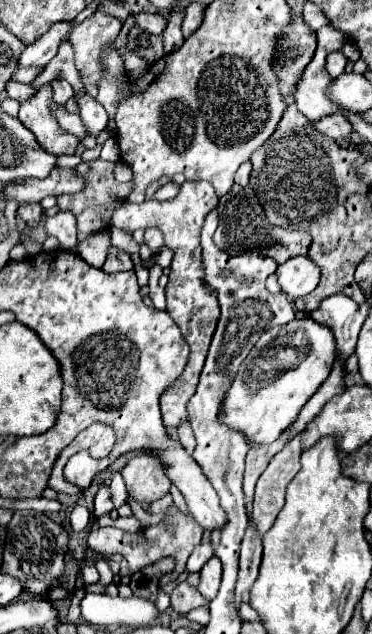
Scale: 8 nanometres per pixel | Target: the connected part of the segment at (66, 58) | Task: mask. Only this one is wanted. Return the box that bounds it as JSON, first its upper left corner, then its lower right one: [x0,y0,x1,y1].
[30,40,84,90]

